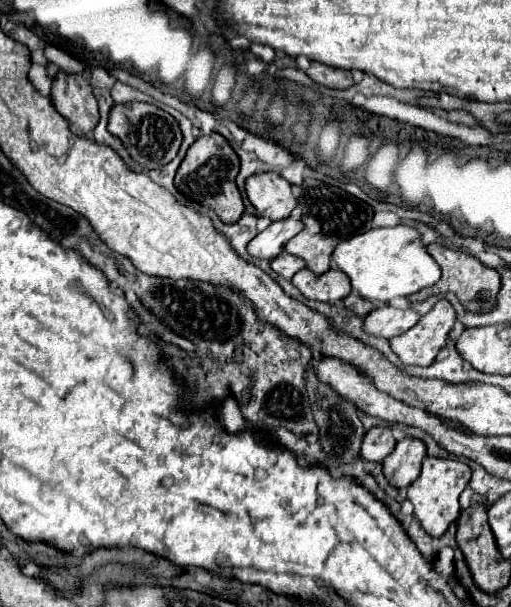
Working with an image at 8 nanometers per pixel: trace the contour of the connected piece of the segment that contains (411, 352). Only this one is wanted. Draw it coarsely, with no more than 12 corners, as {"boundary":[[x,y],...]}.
{"boundary":[[439,300],[411,330],[391,338],[405,366],[429,366],[455,310]]}

